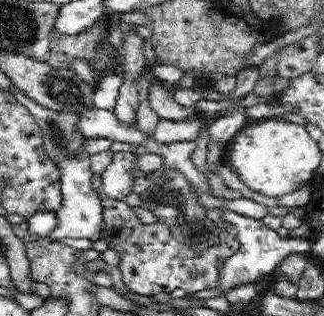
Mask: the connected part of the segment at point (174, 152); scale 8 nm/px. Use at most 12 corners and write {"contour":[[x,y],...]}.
{"contour":[[141,131],[142,151],[164,158],[163,170],[178,171],[209,193],[201,170],[191,162],[197,141],[161,142]]}

